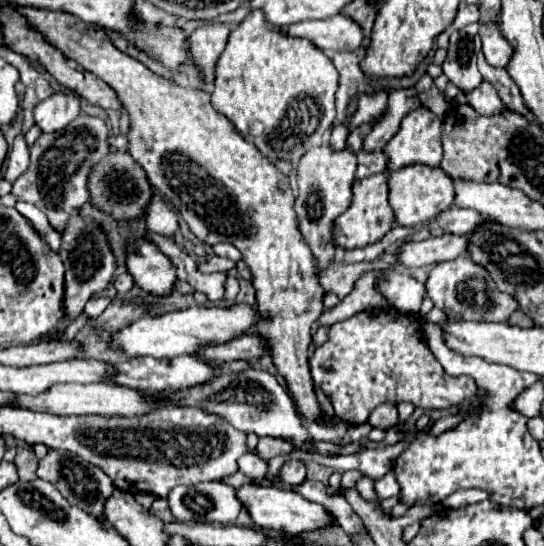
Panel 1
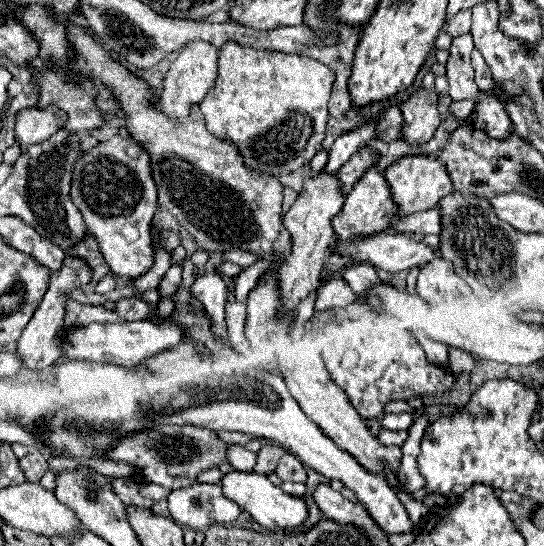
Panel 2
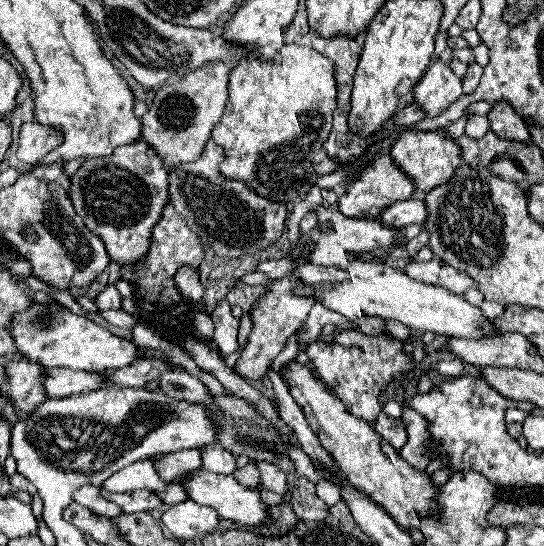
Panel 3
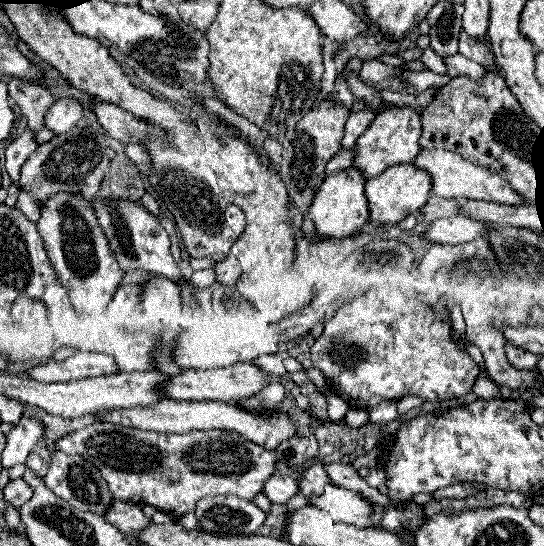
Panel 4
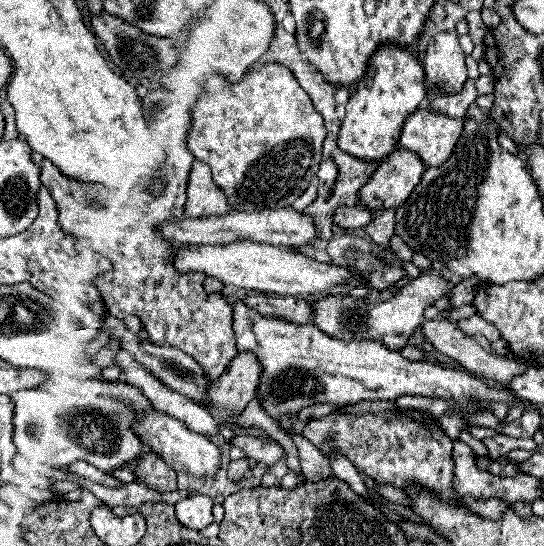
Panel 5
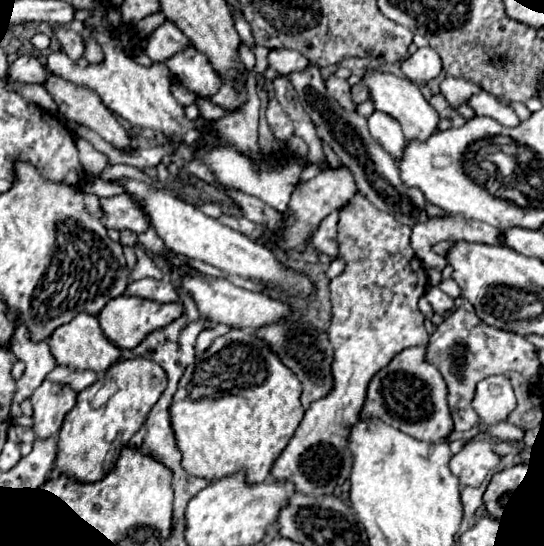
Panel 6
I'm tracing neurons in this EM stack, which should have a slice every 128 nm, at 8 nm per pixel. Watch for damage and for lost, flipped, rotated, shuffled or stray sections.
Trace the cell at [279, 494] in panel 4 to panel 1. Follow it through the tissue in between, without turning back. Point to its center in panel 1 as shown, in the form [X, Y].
[255, 469]

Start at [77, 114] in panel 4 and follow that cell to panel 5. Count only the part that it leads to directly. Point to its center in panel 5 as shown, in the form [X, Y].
[5, 184]

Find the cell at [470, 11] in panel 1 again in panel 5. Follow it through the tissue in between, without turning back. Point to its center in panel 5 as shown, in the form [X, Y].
[477, 27]

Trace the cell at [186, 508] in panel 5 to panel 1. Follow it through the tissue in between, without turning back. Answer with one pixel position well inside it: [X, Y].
[215, 502]

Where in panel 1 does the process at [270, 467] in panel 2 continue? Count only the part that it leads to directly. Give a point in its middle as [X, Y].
[268, 448]

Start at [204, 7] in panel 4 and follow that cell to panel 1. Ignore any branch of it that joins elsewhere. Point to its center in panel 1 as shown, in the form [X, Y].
[208, 43]

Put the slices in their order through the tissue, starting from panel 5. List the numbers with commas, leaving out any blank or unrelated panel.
5, 6, 3, 2, 1, 4

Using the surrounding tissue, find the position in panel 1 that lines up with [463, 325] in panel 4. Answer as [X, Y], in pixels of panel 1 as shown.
[459, 340]

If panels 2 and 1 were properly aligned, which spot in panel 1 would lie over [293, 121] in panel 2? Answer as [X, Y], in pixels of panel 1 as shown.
[301, 120]

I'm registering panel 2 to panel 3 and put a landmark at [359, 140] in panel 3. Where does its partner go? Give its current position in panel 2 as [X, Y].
[354, 151]

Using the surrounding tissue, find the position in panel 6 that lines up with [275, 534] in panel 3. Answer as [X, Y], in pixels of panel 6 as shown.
[340, 31]

